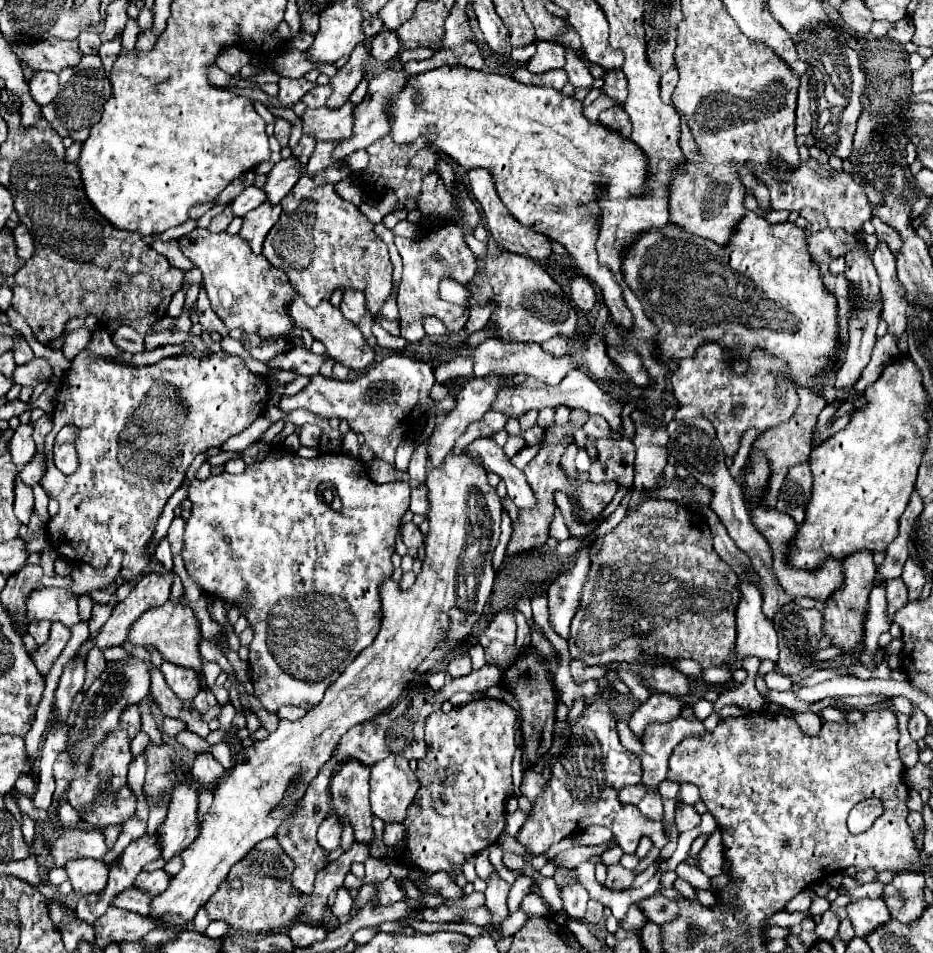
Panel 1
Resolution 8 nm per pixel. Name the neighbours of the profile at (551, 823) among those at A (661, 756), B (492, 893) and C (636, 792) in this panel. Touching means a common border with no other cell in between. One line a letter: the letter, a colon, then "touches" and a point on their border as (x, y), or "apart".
A: touches (641, 769)
B: apart
C: touches (618, 793)

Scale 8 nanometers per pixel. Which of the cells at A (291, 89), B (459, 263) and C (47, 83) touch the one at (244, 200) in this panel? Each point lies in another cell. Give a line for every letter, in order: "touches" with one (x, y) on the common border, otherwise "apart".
A: apart
B: apart
C: apart

